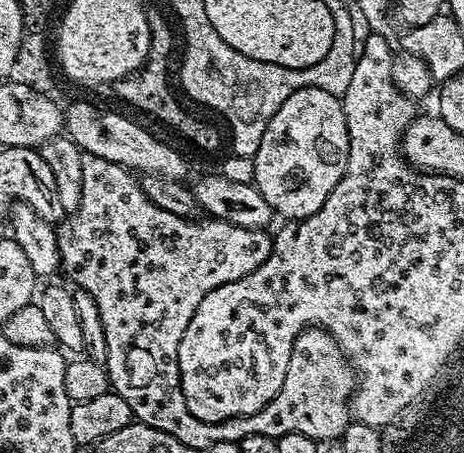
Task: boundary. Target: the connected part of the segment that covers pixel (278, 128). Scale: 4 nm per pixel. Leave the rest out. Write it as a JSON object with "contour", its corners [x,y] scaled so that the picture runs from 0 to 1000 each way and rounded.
{"contour":[[[647,194],[627,205],[593,254],[575,272],[560,325],[545,347],[545,406],[578,444],[578,453],[616,488],[649,488],[659,483],[698,444],[707,444],[707,426],[724,417],[741,373],[750,364],[752,298],[750,276],[744,274],[737,221],[724,212],[681,194]]]}

